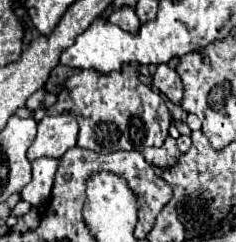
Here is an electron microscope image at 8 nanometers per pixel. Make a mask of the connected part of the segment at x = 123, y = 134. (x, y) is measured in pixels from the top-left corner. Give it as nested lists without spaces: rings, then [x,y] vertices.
[[[125,66],[125,70],[115,70],[113,74],[83,70],[67,80],[65,88],[57,96],[57,102],[51,108],[45,108],[45,114],[73,114],[79,122],[77,146],[99,154],[111,154],[117,150],[141,152],[149,146],[163,146],[169,136],[171,114],[161,92],[155,92],[139,82],[137,68],[139,66]]]

